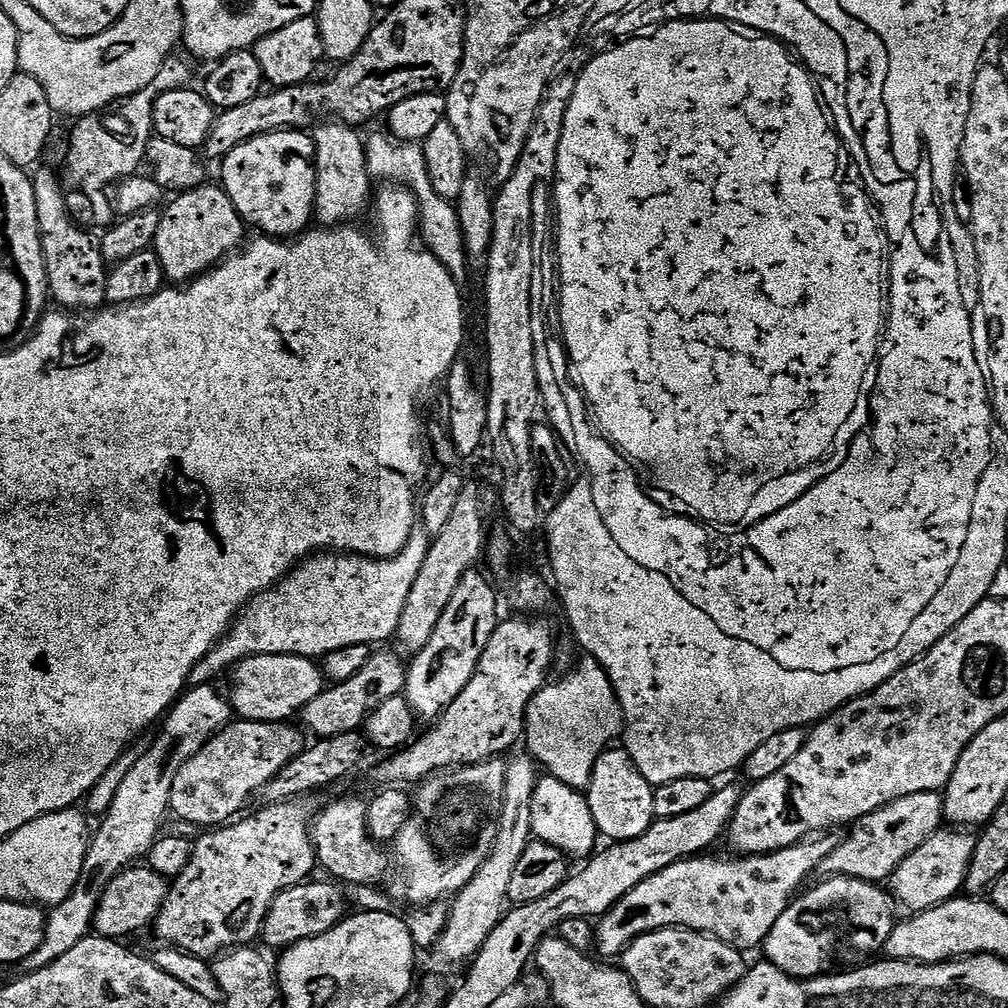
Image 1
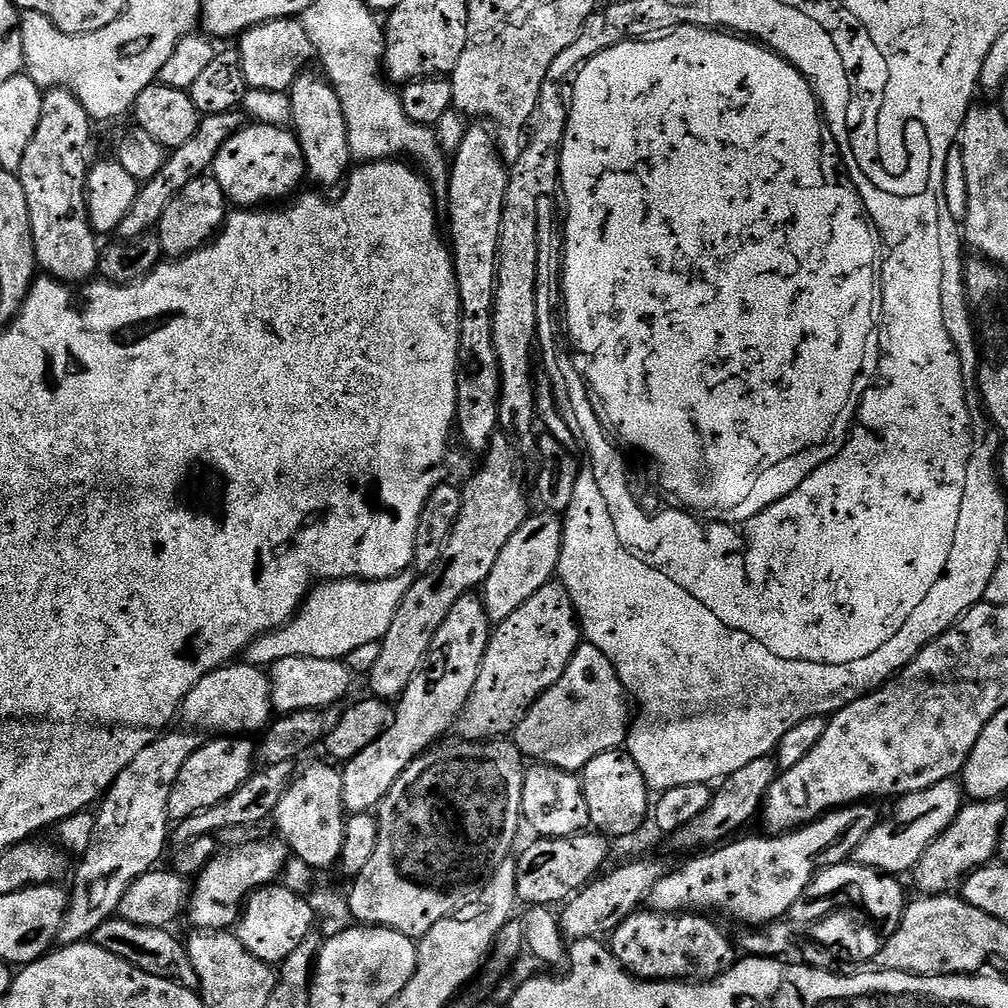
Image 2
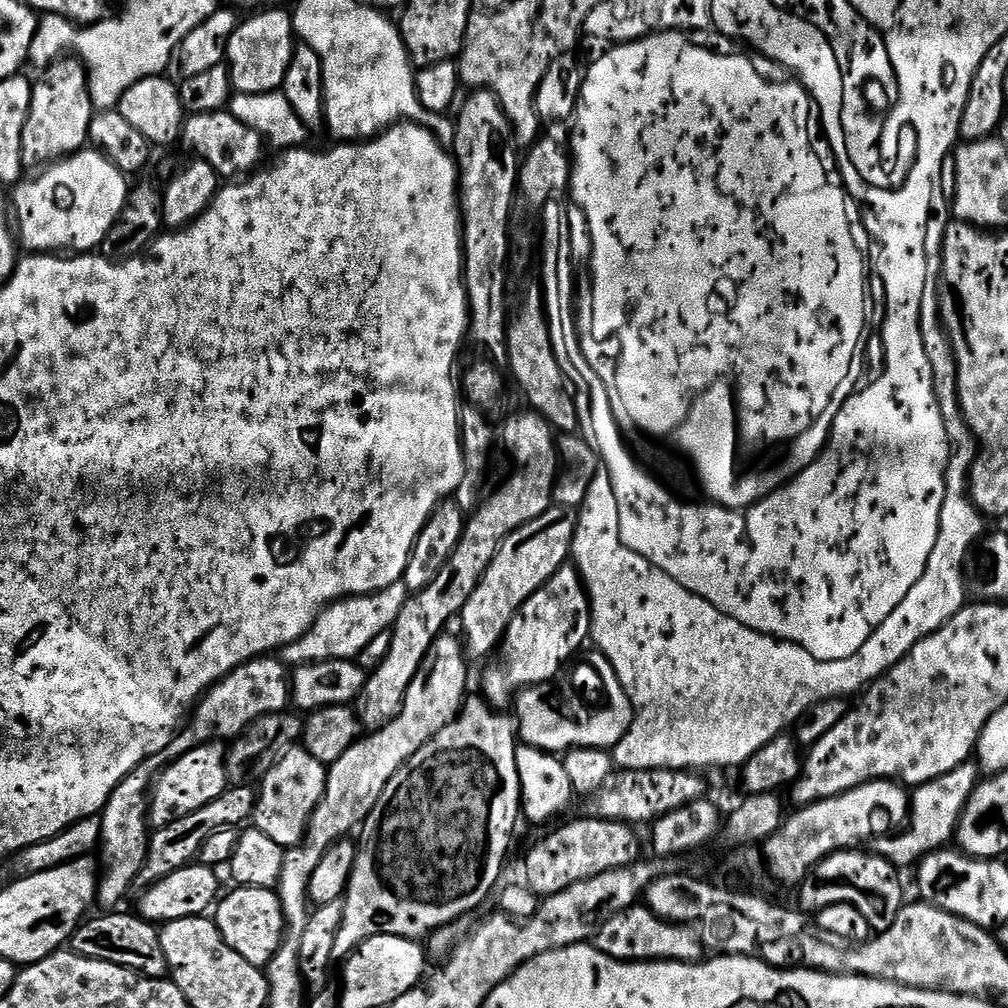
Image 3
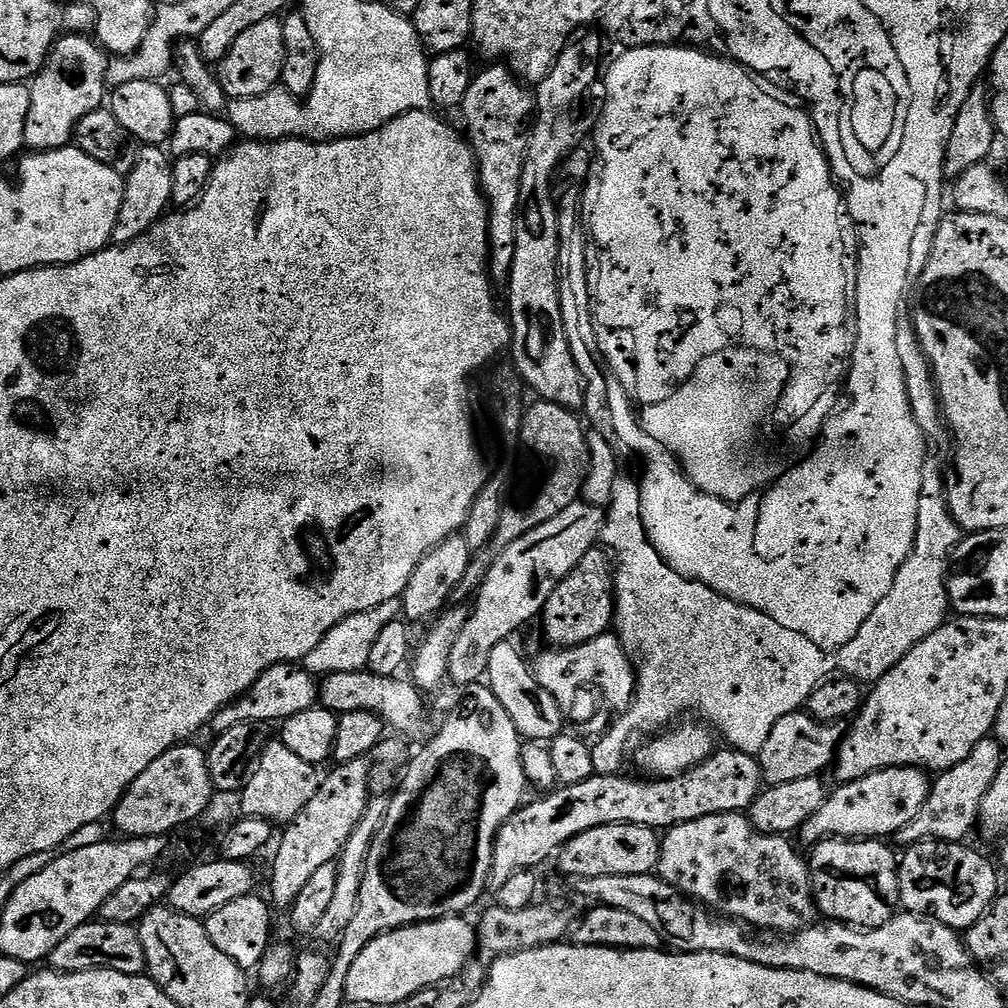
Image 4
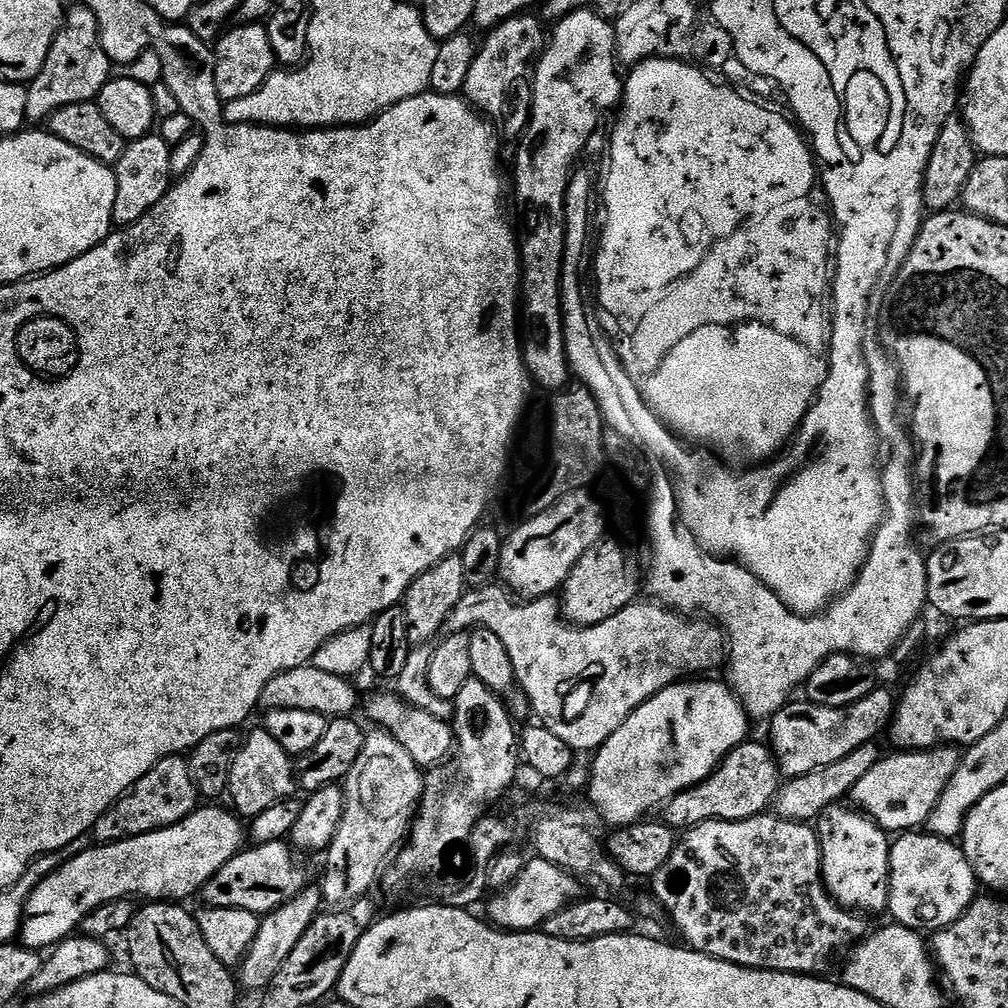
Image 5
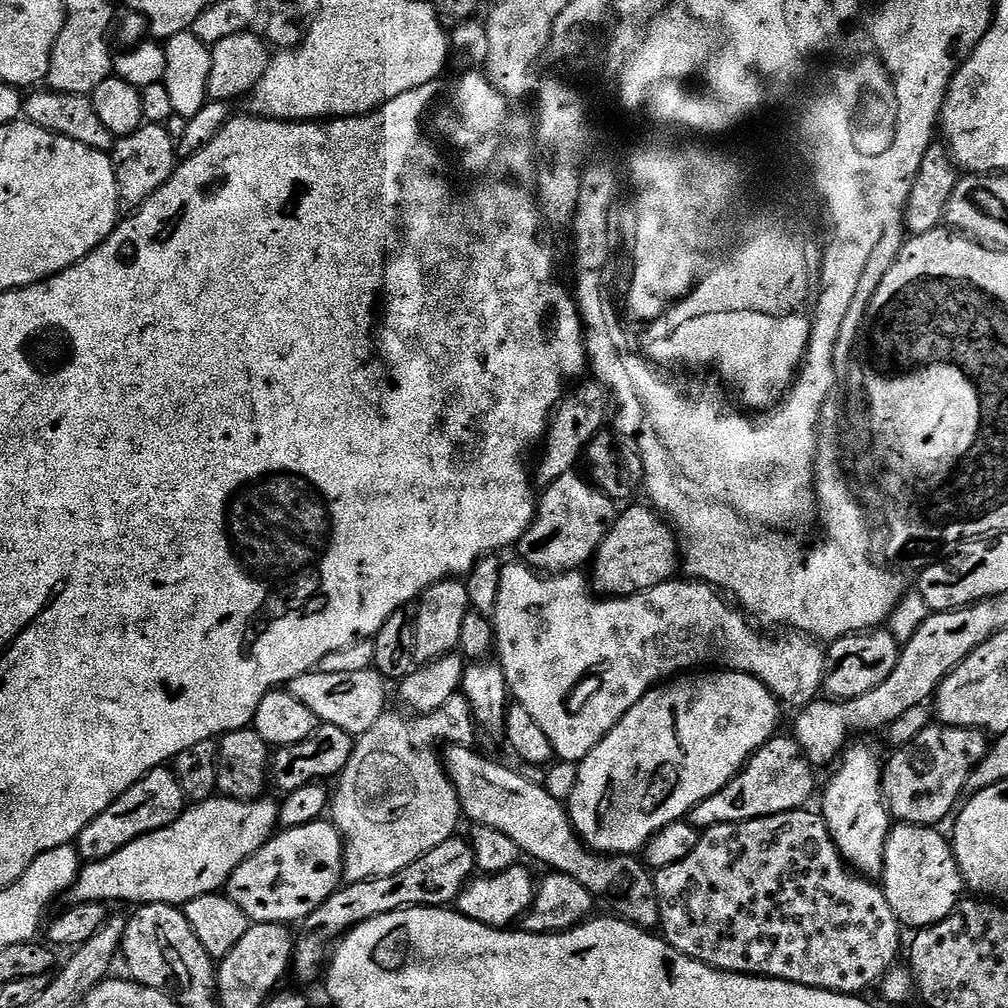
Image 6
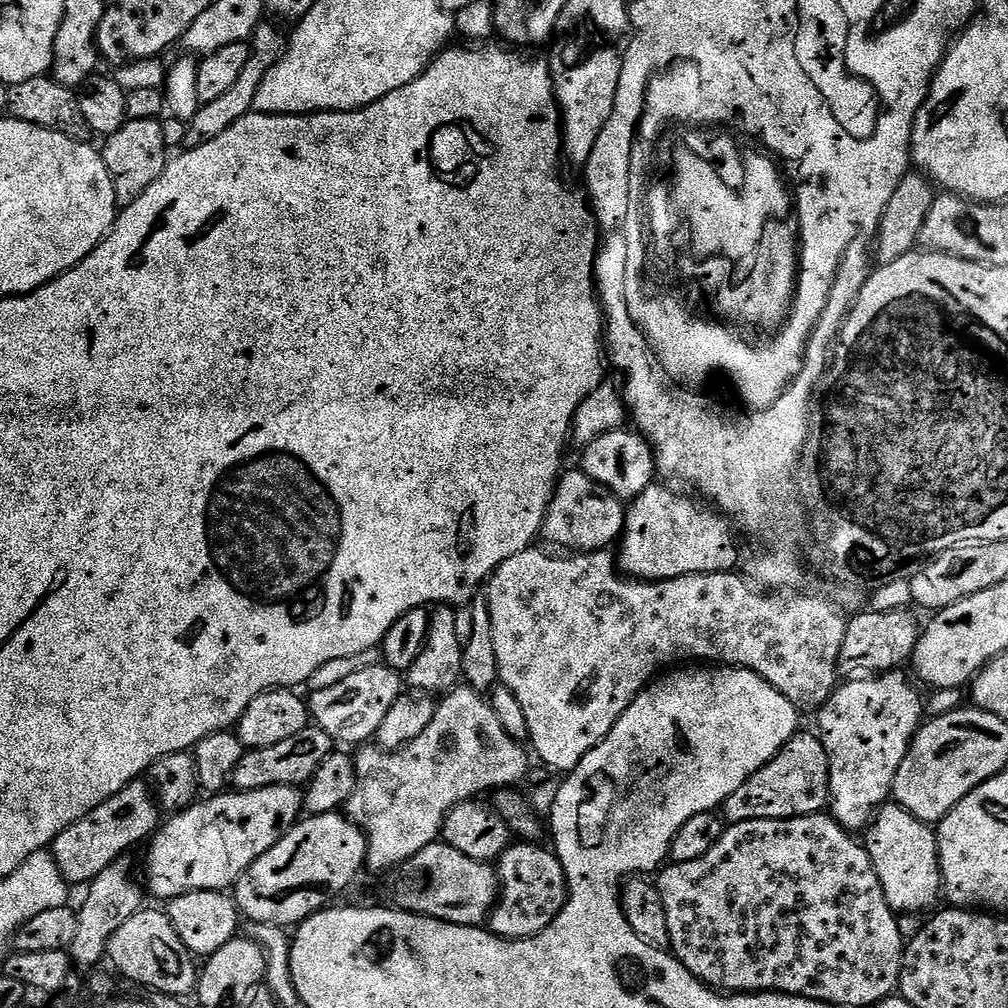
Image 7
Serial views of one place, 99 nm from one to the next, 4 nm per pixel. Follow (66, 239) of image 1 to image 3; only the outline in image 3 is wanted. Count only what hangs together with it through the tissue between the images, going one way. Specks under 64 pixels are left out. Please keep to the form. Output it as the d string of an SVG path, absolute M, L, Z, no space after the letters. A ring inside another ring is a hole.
M61 58L43 69L39 75L40 81L37 79L32 86L31 110L23 130L22 150L25 157L37 156L40 160L48 160L44 162L57 162L75 156L89 143L88 135L92 126L94 105L88 89L88 69L79 58Z

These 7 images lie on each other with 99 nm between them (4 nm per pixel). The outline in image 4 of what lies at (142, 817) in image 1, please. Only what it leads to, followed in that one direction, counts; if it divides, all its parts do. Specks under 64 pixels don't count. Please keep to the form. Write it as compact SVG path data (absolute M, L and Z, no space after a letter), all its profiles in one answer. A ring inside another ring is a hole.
M299 663L272 664L259 678L254 681L250 689L252 700L241 698L221 709L210 721L213 733L219 734L230 730L230 726L238 726L247 720L266 720L282 722L302 710L310 710L318 704L318 680L308 671L307 667Z

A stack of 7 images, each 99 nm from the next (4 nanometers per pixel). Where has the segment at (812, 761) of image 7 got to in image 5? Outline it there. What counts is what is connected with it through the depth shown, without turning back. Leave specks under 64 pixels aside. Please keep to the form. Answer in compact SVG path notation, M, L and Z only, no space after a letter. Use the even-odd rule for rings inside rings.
M752 738L730 750L703 782L669 800L662 809L662 820L671 828L687 830L707 820L745 820L762 816L775 801L781 783L780 767L776 765L771 747Z

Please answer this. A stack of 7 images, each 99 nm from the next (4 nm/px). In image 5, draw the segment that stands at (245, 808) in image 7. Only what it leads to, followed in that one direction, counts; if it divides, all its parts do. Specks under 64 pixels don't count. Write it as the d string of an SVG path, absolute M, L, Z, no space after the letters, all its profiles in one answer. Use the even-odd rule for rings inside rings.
M197 807L195 812L191 812L186 818L182 818L182 822L178 822L174 826L166 826L162 830L154 830L150 834L142 834L141 836L132 836L128 840L119 840L113 844L97 843L95 846L90 846L86 851L78 853L76 856L67 857L61 863L60 867L55 868L49 876L44 877L33 887L32 891L27 893L26 902L23 901L22 907L24 916L20 920L20 932L18 940L23 947L33 950L48 950L60 943L62 940L67 940L79 929L82 918L86 918L86 914L90 914L90 910L94 910L98 906L102 906L106 902L114 902L125 898L141 898L148 902L184 902L187 896L192 896L201 891L206 882L210 882L210 878L214 878L214 874L218 874L218 870L222 870L222 866L226 866L226 862L230 862L230 858L234 858L246 844L246 828L242 823L241 817L235 811L224 808L204 808Z

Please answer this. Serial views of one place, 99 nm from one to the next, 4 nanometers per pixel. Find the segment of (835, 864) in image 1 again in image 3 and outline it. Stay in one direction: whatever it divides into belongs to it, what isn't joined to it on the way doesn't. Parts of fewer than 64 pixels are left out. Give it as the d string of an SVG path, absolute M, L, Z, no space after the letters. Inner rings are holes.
M969 762L950 770L950 774L942 774L942 778L934 778L929 784L919 785L911 793L910 811L903 827L895 834L875 837L875 855L897 866L912 863L915 865L928 853L943 849L947 845L944 843L955 837L964 807L981 779L981 769L975 763Z

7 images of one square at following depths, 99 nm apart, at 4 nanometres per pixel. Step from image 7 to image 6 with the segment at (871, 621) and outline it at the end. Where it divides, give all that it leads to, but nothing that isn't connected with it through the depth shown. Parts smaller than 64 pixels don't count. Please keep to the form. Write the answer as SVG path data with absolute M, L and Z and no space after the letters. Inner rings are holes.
M884 626L840 637L829 643L824 653L823 695L834 700L853 700L862 698L862 694L870 694L870 690L882 686L882 682L894 674L901 647Z

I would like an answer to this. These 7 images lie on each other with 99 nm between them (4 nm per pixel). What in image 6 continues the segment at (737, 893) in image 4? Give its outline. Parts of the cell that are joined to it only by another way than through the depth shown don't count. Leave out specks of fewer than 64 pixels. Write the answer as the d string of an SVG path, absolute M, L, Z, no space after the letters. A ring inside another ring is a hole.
M808 811L783 812L737 824L719 824L713 828L705 828L700 832L700 841L694 846L694 850L690 850L690 854L686 854L682 862L674 862L674 866L666 866L655 873L662 936L675 952L681 952L684 956L711 968L717 968L720 972L769 976L772 980L789 980L802 986L841 992L847 996L860 996L867 988L875 989L879 985L884 975L897 963L896 955L900 952L900 931L902 931L900 919L896 917L894 910L890 910L890 902L883 887L869 877L852 871L845 864L840 851L830 838L830 830L826 830L826 822L819 811Z

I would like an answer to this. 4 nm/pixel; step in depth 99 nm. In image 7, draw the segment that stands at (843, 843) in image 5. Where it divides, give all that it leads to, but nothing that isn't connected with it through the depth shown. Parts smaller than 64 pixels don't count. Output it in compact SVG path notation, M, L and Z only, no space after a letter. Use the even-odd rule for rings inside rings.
M893 670L863 678L845 679L818 712L818 735L830 762L830 815L853 834L863 833L876 813L889 803L894 774L898 774L898 766L902 766L902 758L906 758L912 739L926 716L925 697L922 692L920 696L921 689L914 683L913 677L905 672Z

